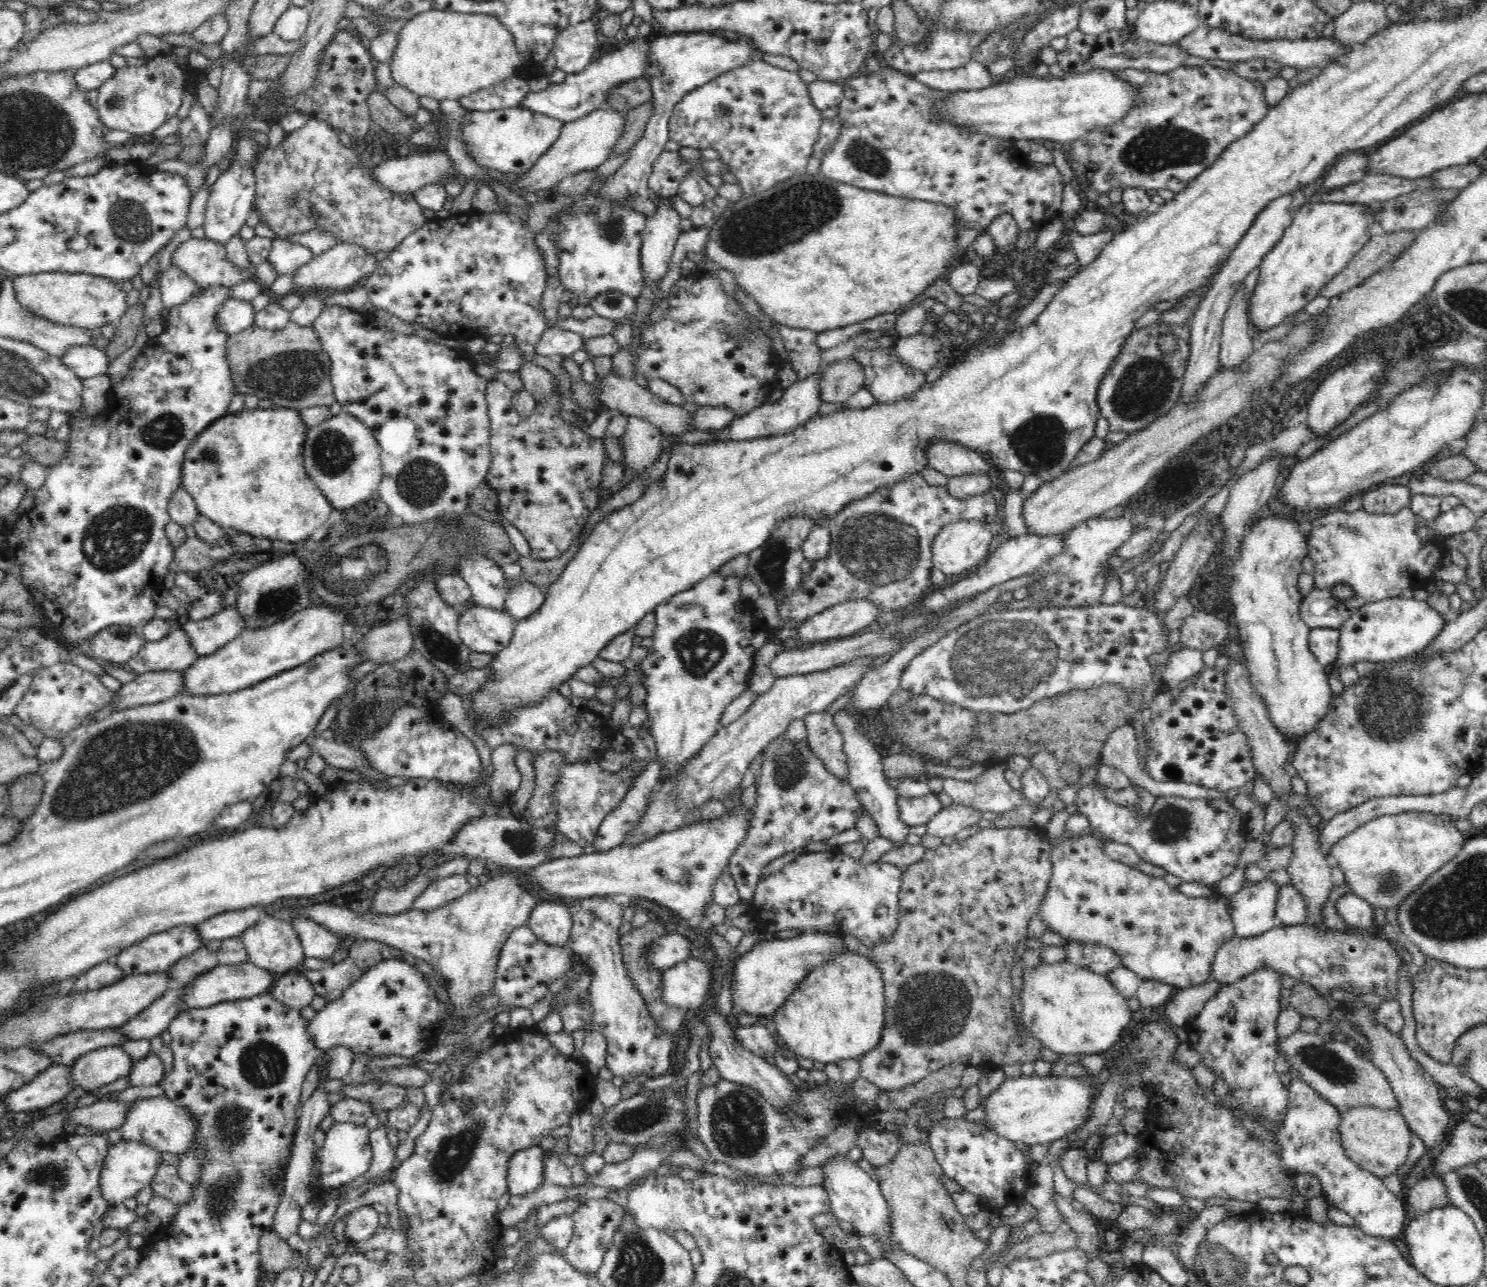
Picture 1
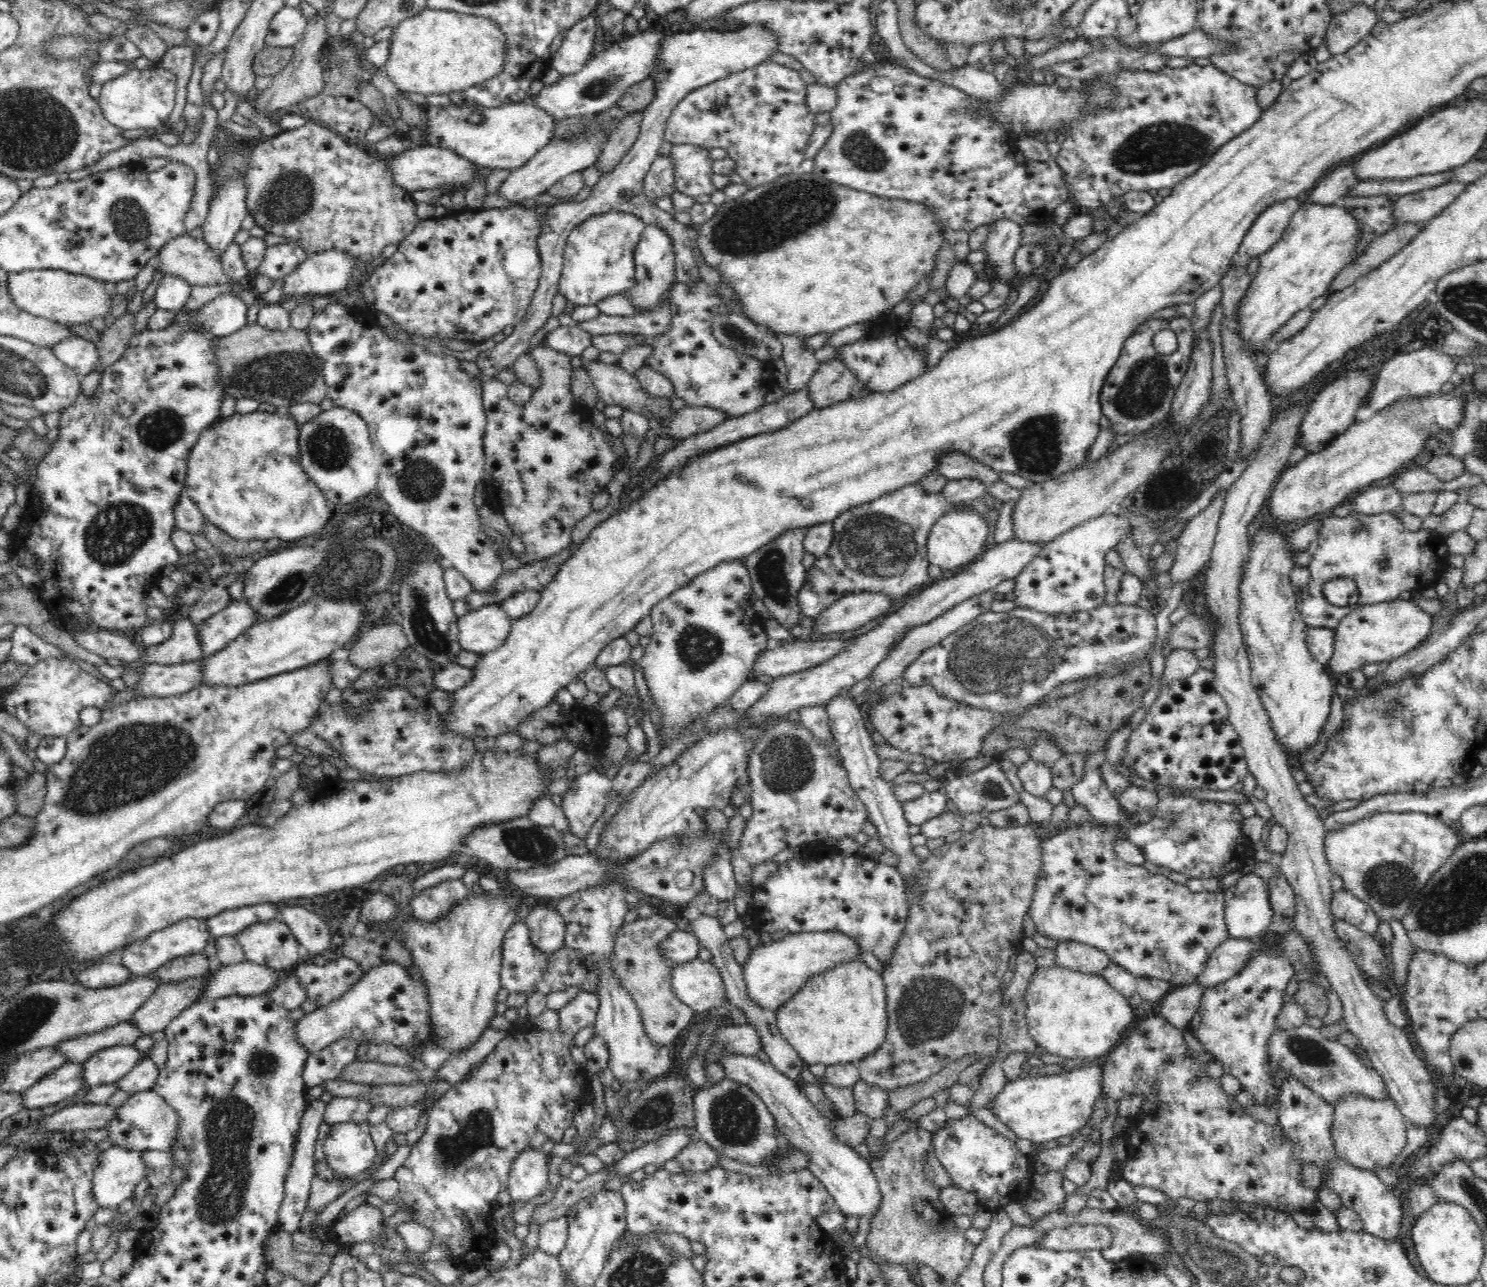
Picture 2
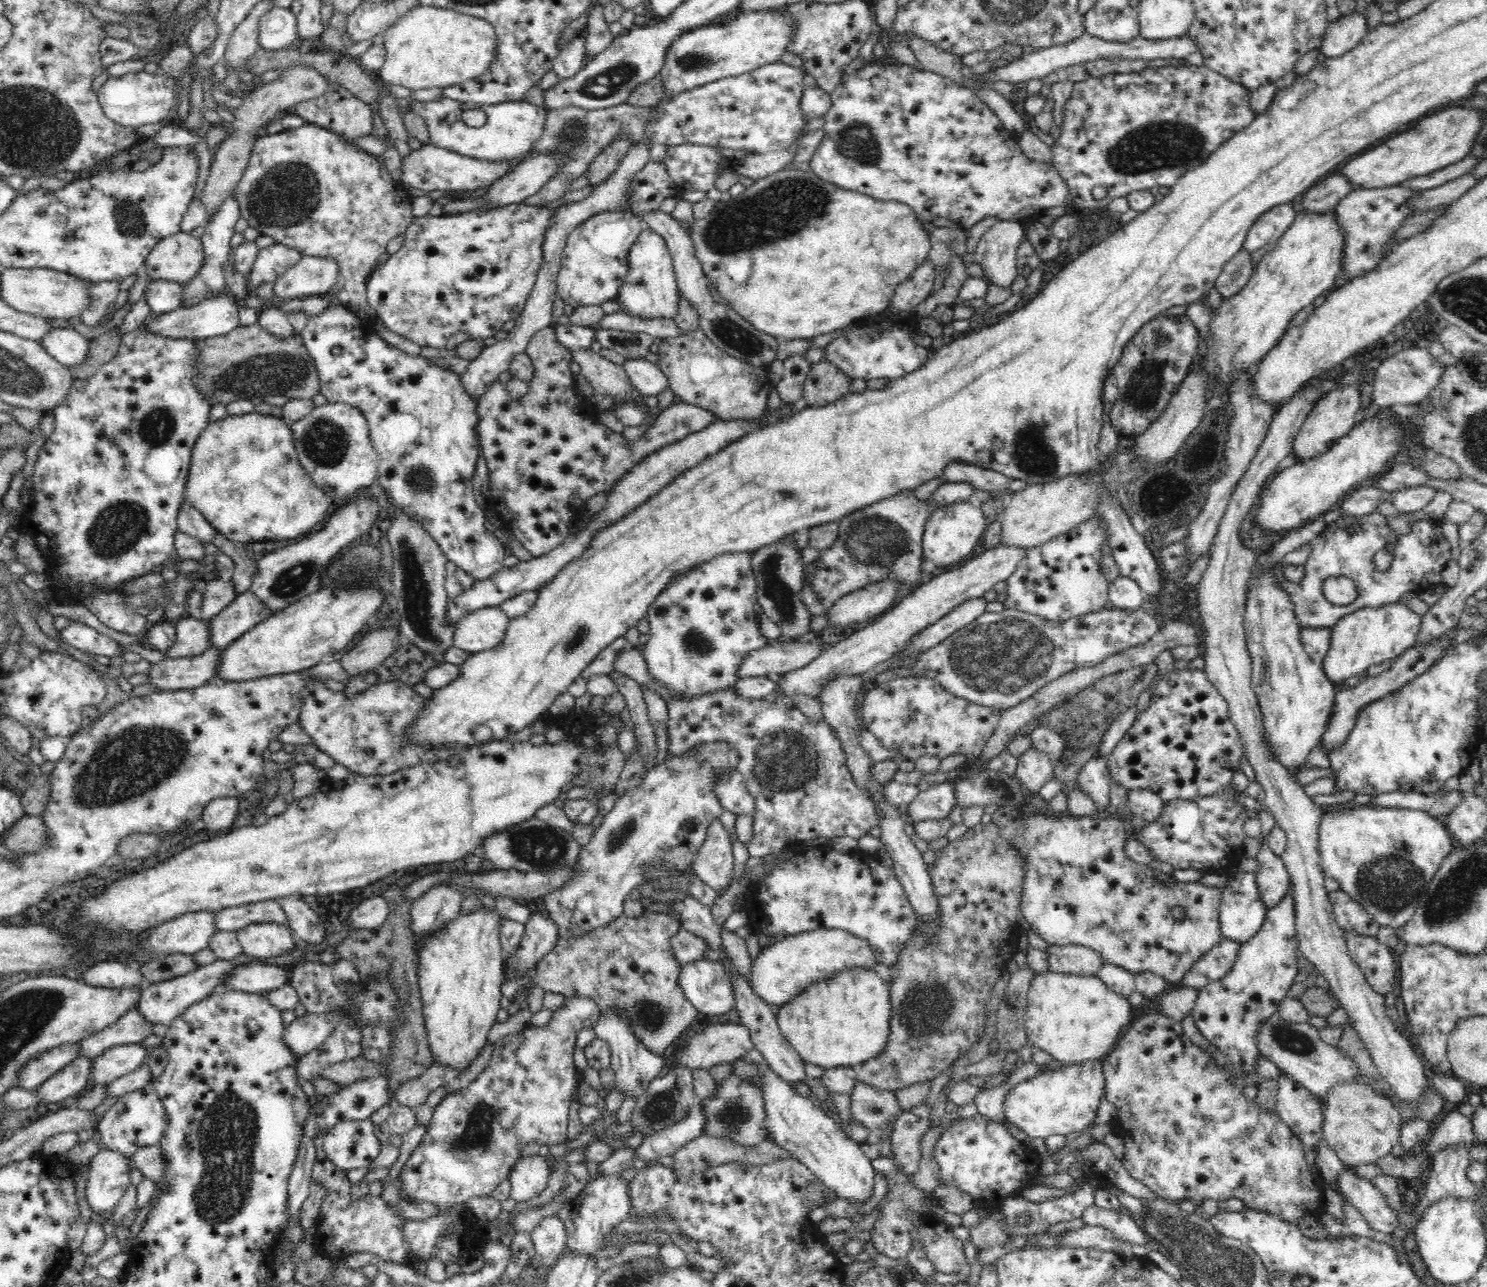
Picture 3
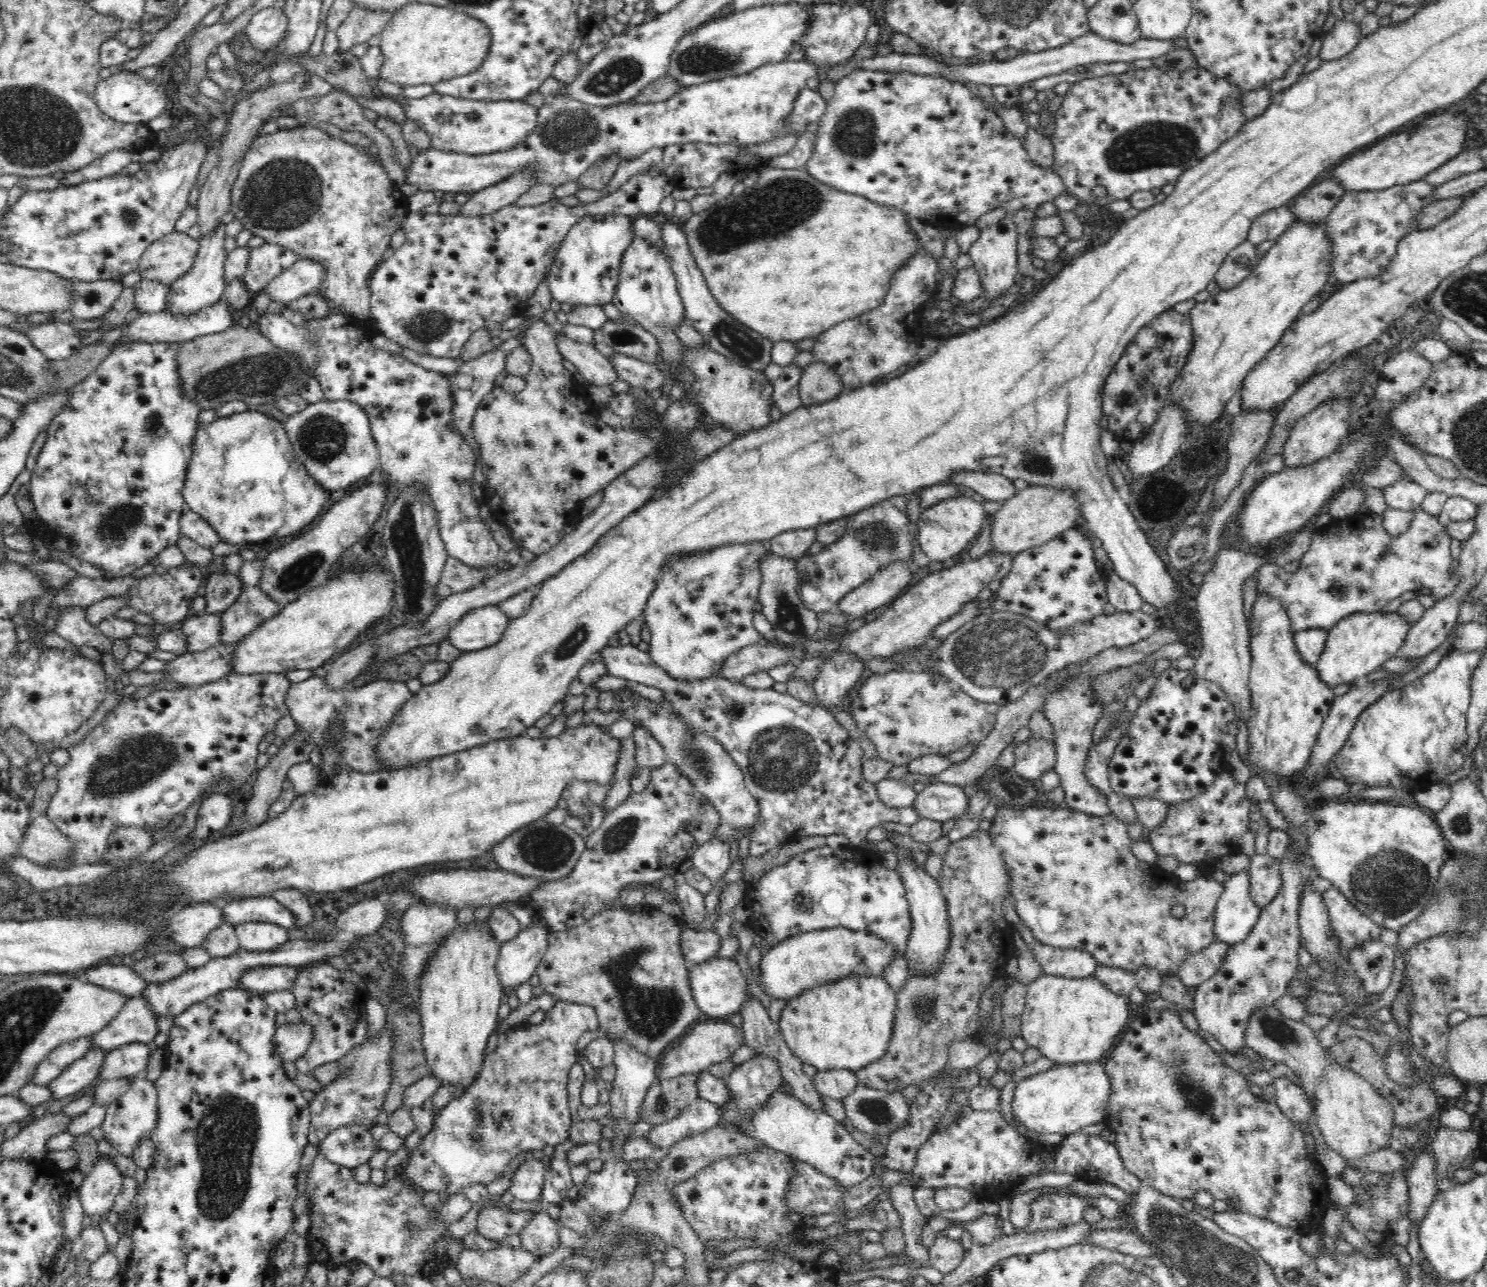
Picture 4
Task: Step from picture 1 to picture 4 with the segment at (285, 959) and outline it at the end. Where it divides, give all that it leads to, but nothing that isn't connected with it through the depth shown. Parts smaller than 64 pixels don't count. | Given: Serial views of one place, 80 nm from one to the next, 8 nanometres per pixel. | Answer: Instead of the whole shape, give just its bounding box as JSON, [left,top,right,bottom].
[235,921,289,952]

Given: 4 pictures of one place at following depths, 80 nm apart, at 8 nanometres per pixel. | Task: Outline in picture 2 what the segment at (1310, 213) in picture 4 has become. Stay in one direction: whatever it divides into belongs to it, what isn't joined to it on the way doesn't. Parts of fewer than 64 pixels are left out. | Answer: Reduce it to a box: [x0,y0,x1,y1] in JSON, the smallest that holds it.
[1303,162,1358,205]

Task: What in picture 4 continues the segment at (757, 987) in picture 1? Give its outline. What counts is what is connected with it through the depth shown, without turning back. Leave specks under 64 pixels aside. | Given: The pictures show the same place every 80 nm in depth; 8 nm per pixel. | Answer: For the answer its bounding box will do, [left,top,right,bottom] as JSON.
[759,927,896,1001]

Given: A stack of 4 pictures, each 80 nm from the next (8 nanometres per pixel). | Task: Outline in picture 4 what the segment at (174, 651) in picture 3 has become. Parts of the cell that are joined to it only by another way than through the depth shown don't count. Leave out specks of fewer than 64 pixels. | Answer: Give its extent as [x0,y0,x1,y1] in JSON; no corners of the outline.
[182,613,221,653]

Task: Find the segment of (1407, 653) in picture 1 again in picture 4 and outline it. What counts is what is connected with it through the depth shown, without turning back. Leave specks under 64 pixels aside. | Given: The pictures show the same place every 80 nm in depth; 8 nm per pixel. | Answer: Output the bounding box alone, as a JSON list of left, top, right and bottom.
[1316,610,1412,689]

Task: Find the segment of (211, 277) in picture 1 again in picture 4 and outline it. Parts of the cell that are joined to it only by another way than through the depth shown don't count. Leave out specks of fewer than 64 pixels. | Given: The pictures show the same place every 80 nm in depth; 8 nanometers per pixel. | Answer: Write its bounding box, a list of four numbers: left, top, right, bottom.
[138,231,199,285]

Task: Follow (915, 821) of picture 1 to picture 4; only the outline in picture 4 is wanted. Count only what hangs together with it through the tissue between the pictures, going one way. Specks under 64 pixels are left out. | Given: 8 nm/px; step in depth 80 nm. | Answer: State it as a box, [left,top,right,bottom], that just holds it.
[913,782,970,822]

